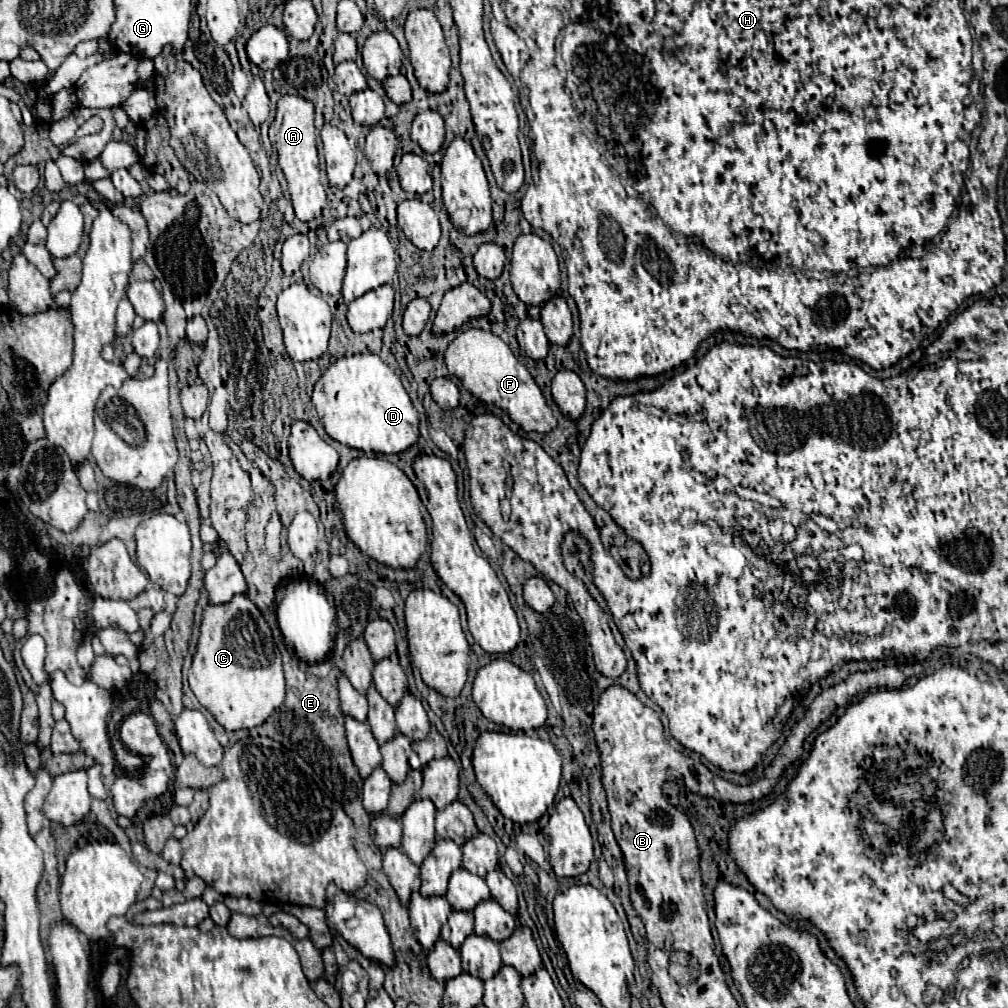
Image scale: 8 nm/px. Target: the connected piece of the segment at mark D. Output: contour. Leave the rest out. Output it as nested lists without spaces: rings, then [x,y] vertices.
[[[374,353],[342,357],[318,379],[312,393],[326,433],[342,445],[374,453],[402,453],[418,441],[418,413],[400,377]]]

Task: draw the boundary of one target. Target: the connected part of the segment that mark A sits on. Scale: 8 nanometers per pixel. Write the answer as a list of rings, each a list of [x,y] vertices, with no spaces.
[[[284,95],[278,101],[276,117],[269,128],[272,147],[277,152],[278,165],[288,181],[290,199],[300,221],[310,221],[320,215],[326,205],[326,191],[320,183],[318,153],[316,153],[316,131],[314,131],[314,105],[302,97]]]

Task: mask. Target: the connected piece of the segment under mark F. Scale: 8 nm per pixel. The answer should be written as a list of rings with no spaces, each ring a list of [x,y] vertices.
[[[468,329],[458,333],[446,351],[446,365],[450,375],[458,377],[472,397],[500,407],[524,431],[550,433],[556,427],[556,419],[546,405],[540,387],[528,369],[514,357],[510,347],[494,333],[482,329]]]

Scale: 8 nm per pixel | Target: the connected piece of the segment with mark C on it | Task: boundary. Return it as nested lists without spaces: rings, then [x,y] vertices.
[[[234,595],[232,601],[224,605],[206,605],[188,683],[200,705],[206,707],[226,731],[254,729],[282,705],[282,661],[274,655],[268,623],[246,595]]]

